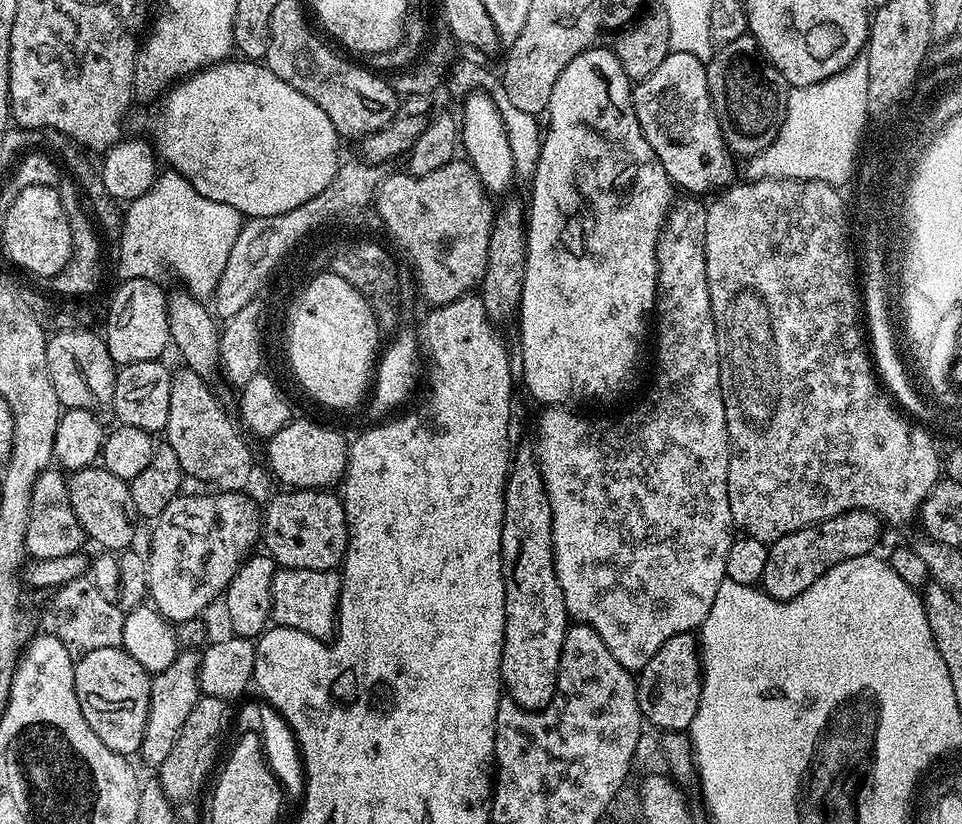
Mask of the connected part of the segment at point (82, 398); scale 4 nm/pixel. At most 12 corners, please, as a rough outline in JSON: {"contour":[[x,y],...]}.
{"contour":[[99,331],[49,335],[65,409],[103,414],[118,366]]}

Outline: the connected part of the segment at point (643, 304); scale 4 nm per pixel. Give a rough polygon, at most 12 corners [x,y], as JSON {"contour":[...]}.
{"contour":[[611,47],[558,74],[518,309],[540,406],[616,400],[674,185]]}

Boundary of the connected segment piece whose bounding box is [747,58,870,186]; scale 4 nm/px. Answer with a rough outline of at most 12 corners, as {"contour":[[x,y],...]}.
{"contour":[[868,61],[792,88],[749,181],[844,186],[865,135]]}

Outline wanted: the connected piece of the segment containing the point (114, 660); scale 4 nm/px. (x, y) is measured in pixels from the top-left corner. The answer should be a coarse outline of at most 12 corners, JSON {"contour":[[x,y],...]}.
{"contour":[[120,646],[75,661],[82,718],[135,757],[152,676]]}

